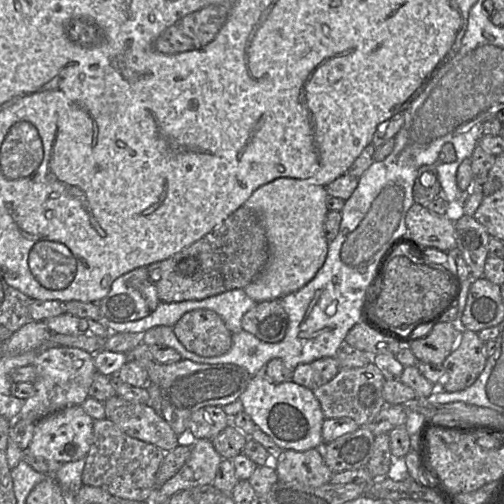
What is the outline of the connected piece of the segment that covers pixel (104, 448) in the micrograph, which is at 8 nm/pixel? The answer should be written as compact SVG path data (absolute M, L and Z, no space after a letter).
M108 419L94 420L93 439L85 458L85 466L82 472L83 485L101 488L111 495L122 499L146 502L153 492L160 488L156 485L156 473L164 459L165 453L165 451L153 444L126 435Z

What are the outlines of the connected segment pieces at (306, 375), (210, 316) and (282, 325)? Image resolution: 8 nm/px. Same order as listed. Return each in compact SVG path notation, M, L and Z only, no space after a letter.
M335 357L321 358L298 365L294 369L292 381L313 391L330 381L340 369Z
M196 309L186 312L172 329L180 343L199 356L220 356L232 346L232 332L212 310Z
M277 299L258 302L242 318L243 329L267 343L280 342L288 324L288 314Z

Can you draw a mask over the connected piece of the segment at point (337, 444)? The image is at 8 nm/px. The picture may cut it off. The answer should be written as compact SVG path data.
M359 426L353 432L347 433L335 440L323 443L320 447L324 462L333 473L342 472L345 470L359 469L365 467L370 460L375 435L367 428L367 426Z

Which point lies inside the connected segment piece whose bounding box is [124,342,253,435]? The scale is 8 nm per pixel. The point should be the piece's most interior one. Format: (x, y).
(185, 386)

